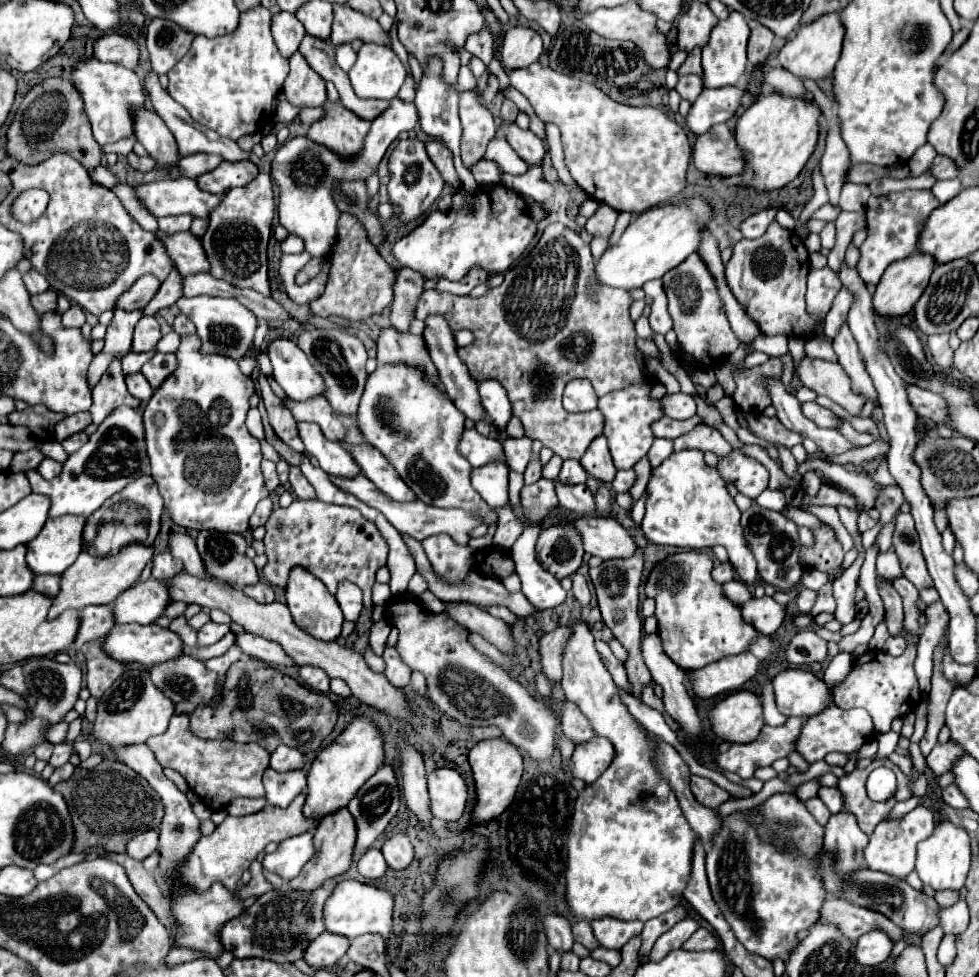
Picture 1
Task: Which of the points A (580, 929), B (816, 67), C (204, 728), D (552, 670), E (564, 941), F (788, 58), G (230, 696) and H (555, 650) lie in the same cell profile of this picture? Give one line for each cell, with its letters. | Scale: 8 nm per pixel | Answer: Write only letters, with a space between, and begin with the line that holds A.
A
B F
C G
D H
E

